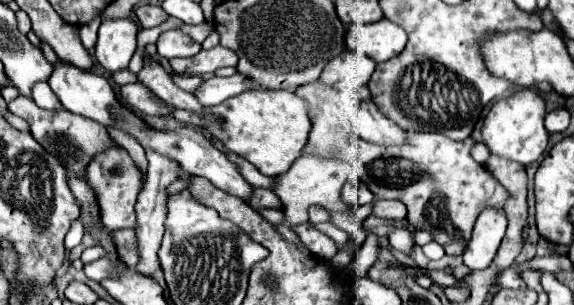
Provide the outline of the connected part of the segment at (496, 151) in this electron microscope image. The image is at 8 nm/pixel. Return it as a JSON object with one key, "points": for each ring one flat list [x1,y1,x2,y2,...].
{"points":[[520,89,500,99,490,109,482,125,482,139,492,155,498,155,506,161,514,161,528,167,538,161,538,157,544,153,548,145,548,131,544,127,544,115,546,115,546,109,544,109,542,97,530,89]]}

